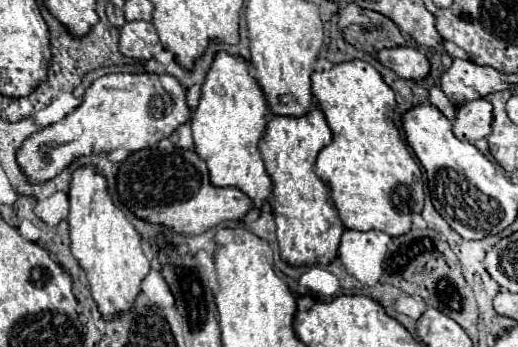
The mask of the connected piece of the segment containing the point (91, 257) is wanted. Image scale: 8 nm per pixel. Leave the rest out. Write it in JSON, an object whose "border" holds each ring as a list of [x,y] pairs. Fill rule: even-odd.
{"border":[[[92,165],[74,171],[68,199],[72,255],[86,271],[90,293],[98,305],[98,311],[106,321],[112,321],[118,313],[124,313],[134,305],[140,293],[140,283],[150,271],[150,263],[142,251],[142,239],[126,215],[112,203],[106,189],[106,179],[98,175]]]}

